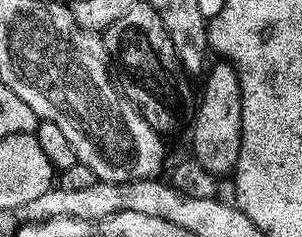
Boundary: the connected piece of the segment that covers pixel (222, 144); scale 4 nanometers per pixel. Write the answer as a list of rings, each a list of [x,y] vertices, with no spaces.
[[[221,59],[209,73],[205,90],[200,90],[199,104],[191,121],[193,129],[192,156],[206,171],[214,175],[232,174],[237,167],[241,146],[241,88],[233,66]]]

